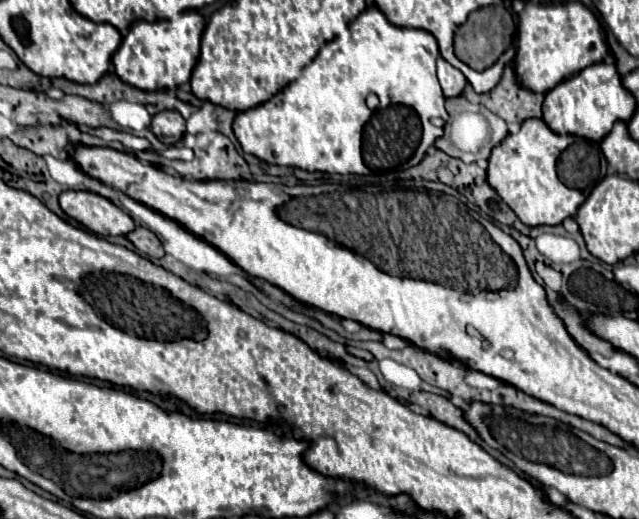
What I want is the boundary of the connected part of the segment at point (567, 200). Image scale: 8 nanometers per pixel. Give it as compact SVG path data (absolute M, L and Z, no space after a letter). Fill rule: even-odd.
M531 119L523 121L519 133L507 135L491 151L487 181L525 225L561 225L563 219L573 217L585 201L581 191L569 189L559 181L555 167L561 151L575 141L575 136L553 133L543 119Z

